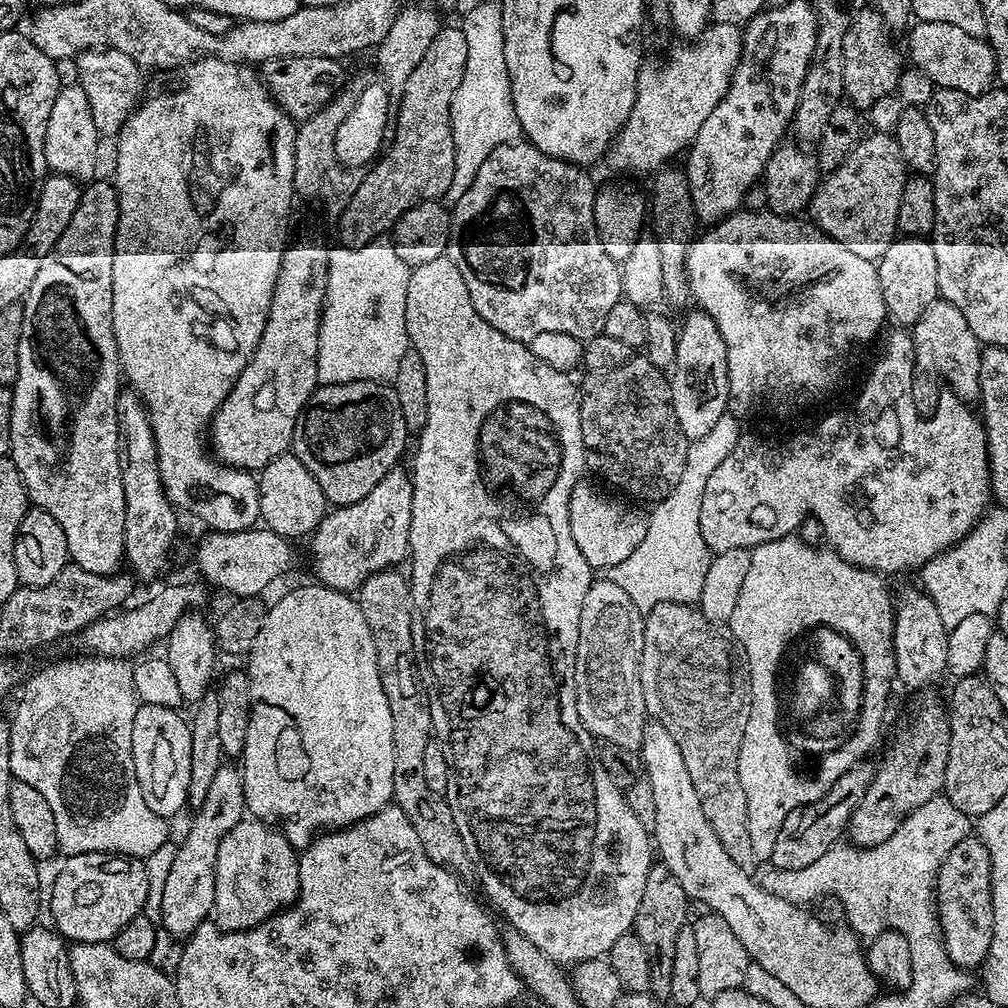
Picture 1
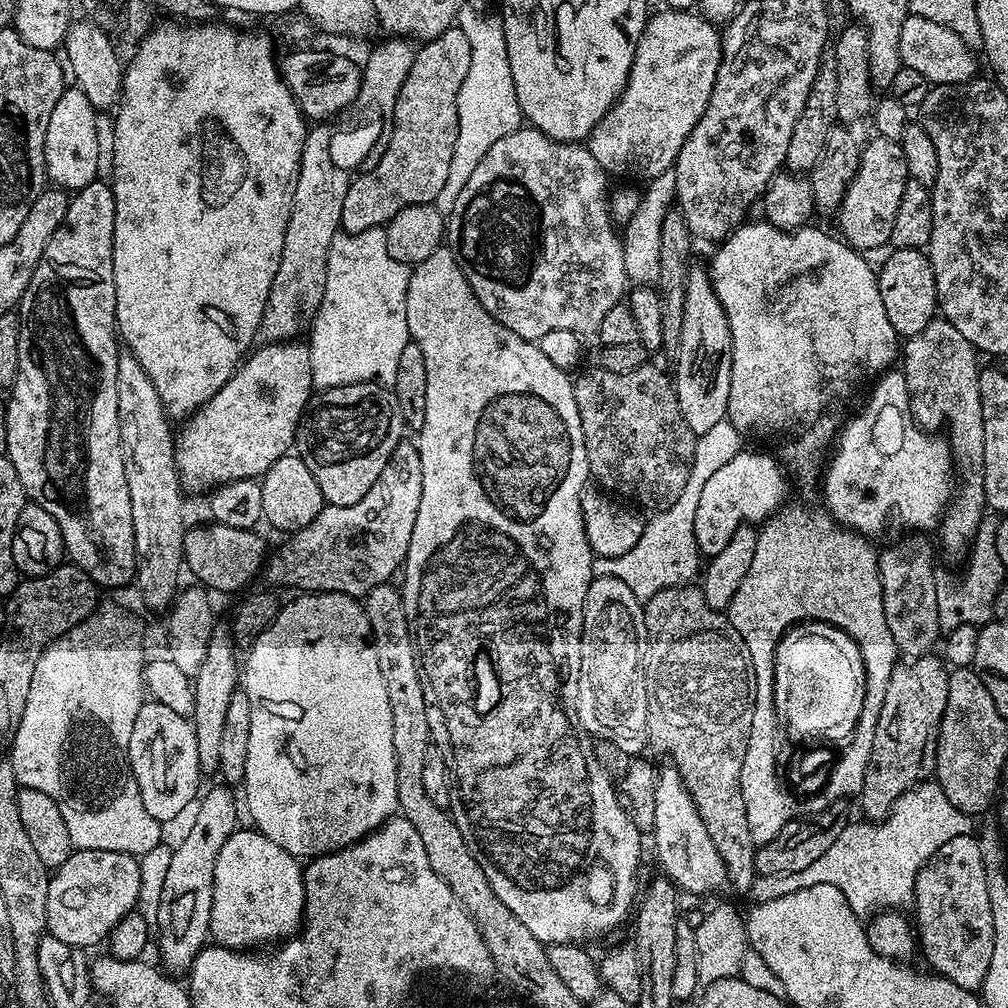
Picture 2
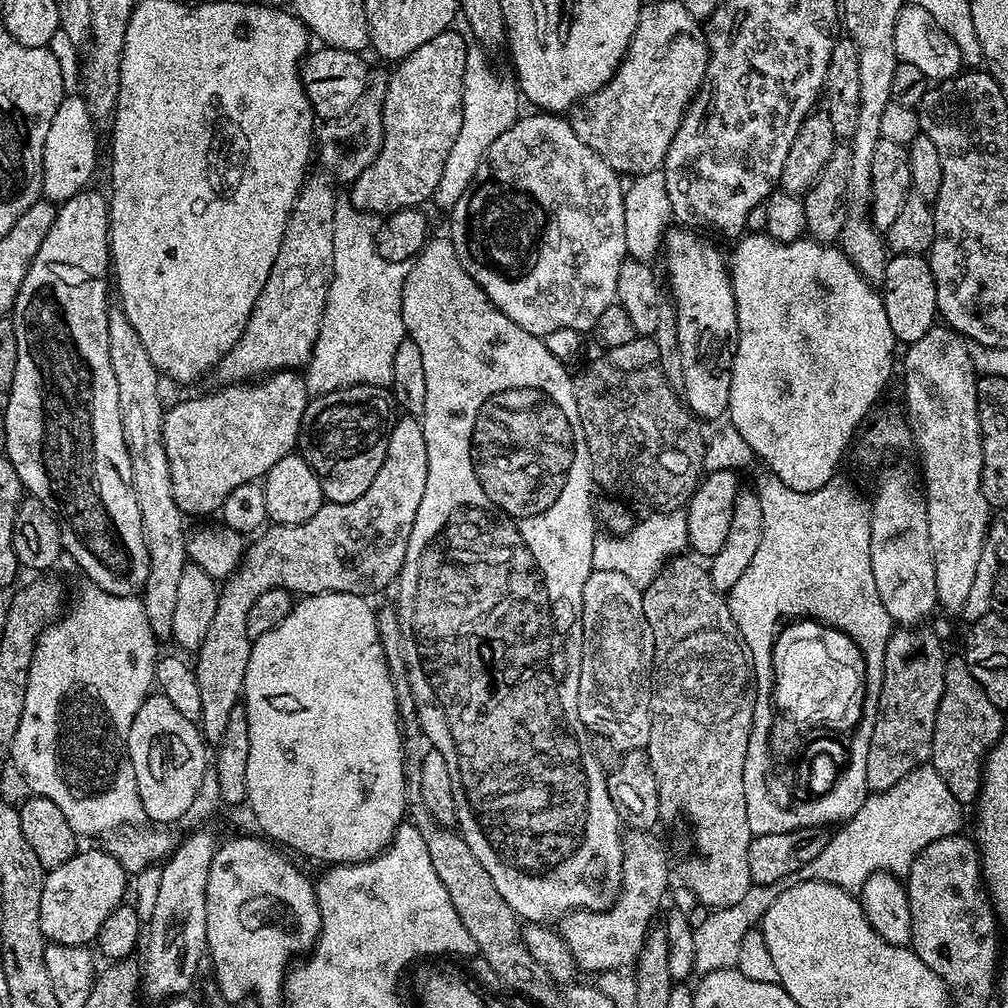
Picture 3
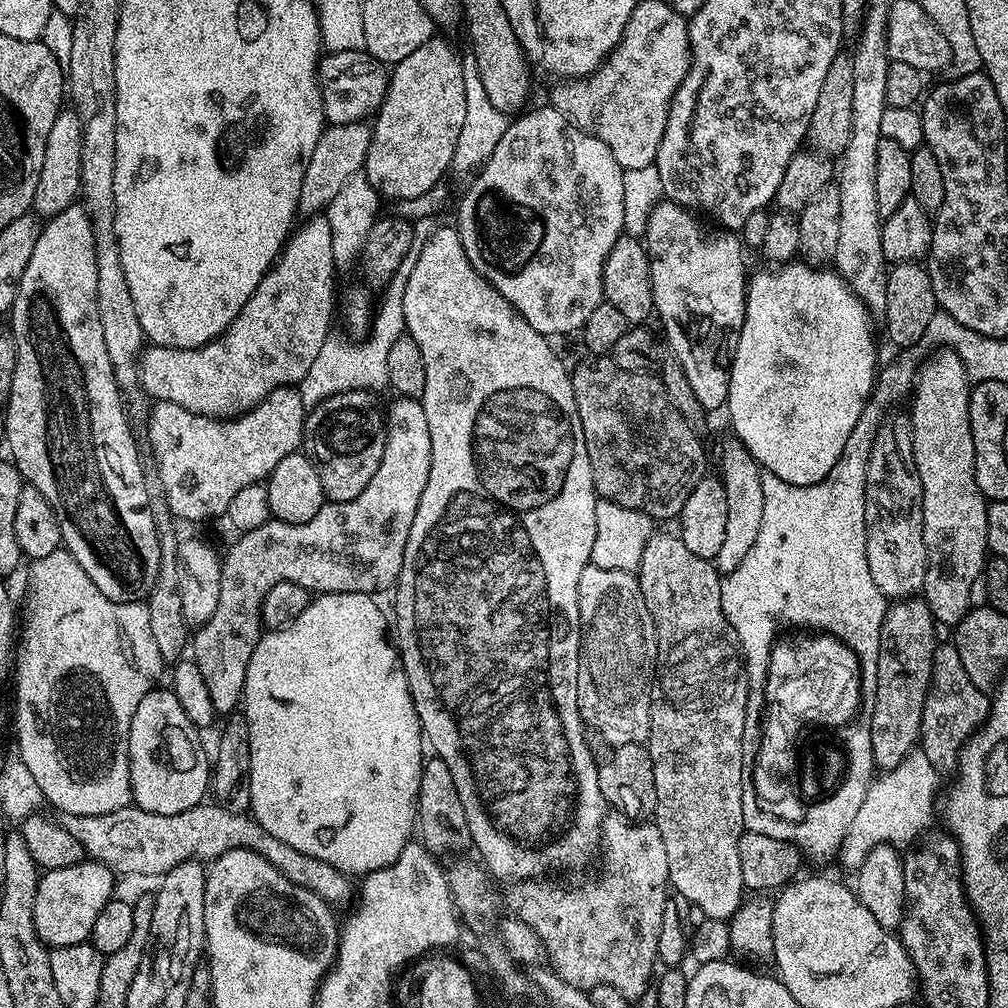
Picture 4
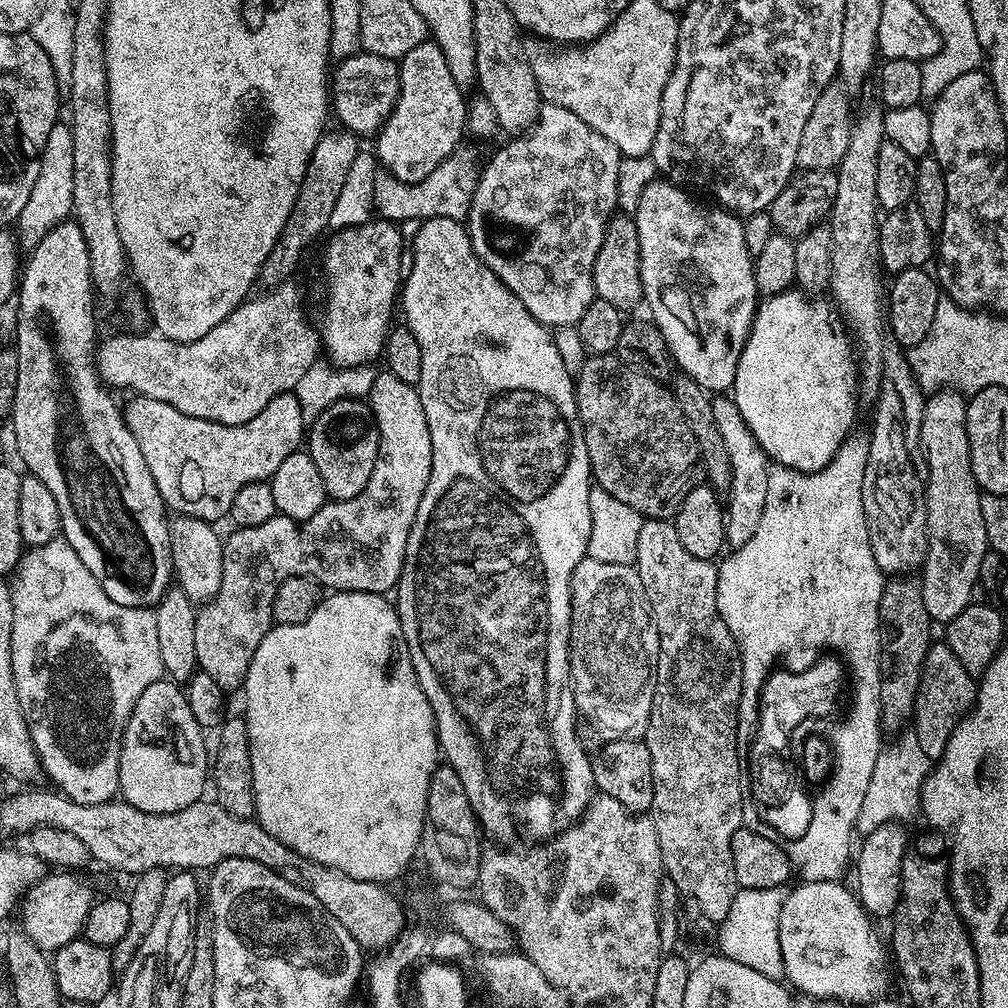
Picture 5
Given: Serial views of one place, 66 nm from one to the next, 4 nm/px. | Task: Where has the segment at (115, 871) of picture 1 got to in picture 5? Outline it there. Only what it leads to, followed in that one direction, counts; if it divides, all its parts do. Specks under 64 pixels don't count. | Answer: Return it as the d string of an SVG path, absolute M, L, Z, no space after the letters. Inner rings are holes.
M56 870L51 874L45 874L33 888L28 889L23 897L24 924L22 924L22 931L45 954L54 954L59 948L66 946L83 933L86 914L90 914L94 903L94 895L92 896L91 886L86 881L79 880L76 876L79 875L73 874L68 870Z

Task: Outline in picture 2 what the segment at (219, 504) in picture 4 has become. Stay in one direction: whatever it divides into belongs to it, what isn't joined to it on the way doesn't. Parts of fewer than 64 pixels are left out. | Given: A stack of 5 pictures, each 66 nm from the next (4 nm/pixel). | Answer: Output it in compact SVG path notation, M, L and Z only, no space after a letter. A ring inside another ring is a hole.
M293 338L291 340L281 340L279 342L268 342L263 345L265 348L257 347L237 368L235 374L226 382L226 386L222 386L222 390L218 390L218 394L214 394L214 398L210 398L197 412L192 413L179 425L178 431L174 436L176 446L176 469L180 472L180 483L185 489L188 488L192 492L204 492L215 490L222 484L233 484L235 480L256 480L263 477L266 470L270 470L270 466L274 466L274 462L278 462L278 458L289 455L293 451L296 443L296 431L298 430L298 422L302 418L305 406L314 395L312 386L312 375L310 374L310 350L307 343L303 339Z

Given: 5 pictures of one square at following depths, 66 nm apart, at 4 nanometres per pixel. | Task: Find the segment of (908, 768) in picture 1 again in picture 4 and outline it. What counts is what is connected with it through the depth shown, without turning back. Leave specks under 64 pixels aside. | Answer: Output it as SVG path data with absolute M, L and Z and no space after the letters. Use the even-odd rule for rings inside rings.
M919 595L893 600L880 627L878 682L874 690L872 715L867 717L873 762L880 770L897 767L917 747L922 726L922 706L932 681L938 625L928 603Z

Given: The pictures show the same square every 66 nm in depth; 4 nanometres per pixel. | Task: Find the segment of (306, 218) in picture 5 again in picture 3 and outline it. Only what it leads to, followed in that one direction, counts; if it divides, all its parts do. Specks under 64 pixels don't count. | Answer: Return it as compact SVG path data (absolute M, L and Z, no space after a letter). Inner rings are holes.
M373 79L362 94L362 98L358 98L358 102L345 116L337 120L327 121L321 132L319 129L318 156L321 156L336 171L337 177L335 176L335 179L337 181L340 179L351 182L358 179L368 169L370 162L374 162L384 137L382 114L384 113L387 86L387 79ZM347 144L356 144L356 149L353 152L346 153L345 156L340 156L340 148L346 147Z

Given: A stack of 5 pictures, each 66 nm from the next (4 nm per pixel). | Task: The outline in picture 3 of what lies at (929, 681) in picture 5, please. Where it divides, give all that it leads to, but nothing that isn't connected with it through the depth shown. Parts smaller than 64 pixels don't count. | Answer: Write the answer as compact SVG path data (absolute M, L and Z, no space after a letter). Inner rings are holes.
M956 654L953 660L951 657L944 666L944 689L942 700L938 702L938 714L934 718L930 764L942 776L947 789L961 806L967 806L968 803L971 805L979 797L980 781L984 775L984 758L996 745L1000 735L1006 731L1004 716L1005 713L996 708L990 698L986 698L986 690L982 690L974 674L970 674L970 666L966 666L963 655Z

